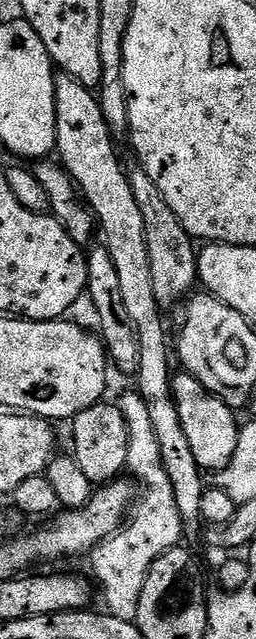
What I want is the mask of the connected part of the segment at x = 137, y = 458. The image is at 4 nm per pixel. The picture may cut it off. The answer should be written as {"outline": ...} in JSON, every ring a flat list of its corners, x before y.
{"outline":[[130,390,121,399,118,398,116,403,128,426,126,472,137,481,141,491,143,488,146,493,137,497,122,527,89,552,88,561,90,560,91,568,89,571,100,589,101,599,102,596,106,599,105,611,116,618,137,621,140,594,144,591,148,570,152,570,156,558,183,543,184,533,180,510,176,510,176,494,172,491,168,470,164,470,164,458,160,458,160,442,156,440,156,430,152,427,148,406,134,390]]}

